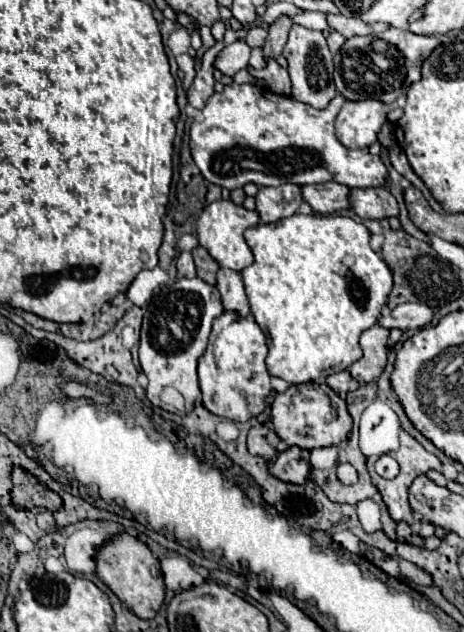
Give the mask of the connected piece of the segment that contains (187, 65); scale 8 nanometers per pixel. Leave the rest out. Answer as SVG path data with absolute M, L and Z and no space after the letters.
M182 53L182 55L176 57L176 63L178 63L178 67L184 72L182 85L184 90L187 91L192 84L194 75L196 75L196 71L194 71L194 59L188 53Z

